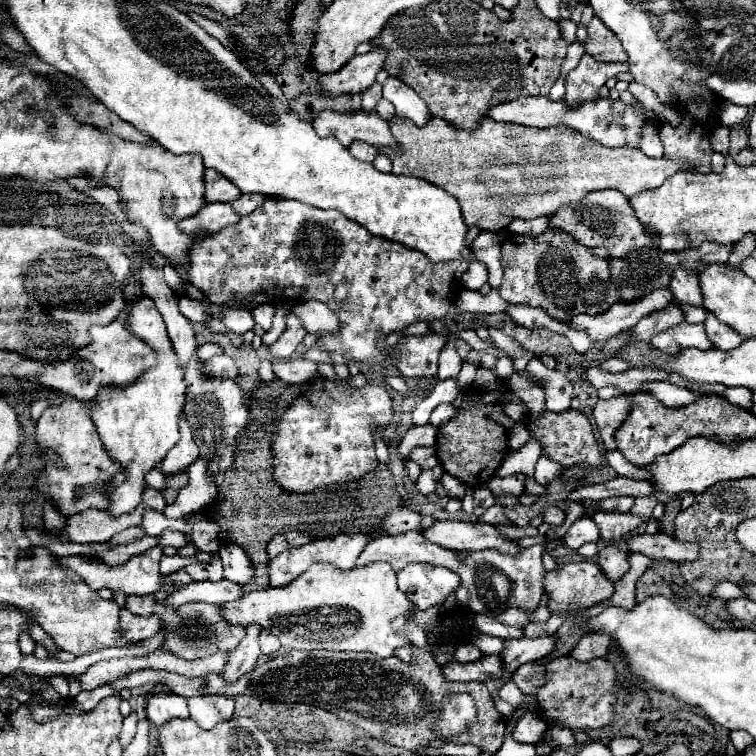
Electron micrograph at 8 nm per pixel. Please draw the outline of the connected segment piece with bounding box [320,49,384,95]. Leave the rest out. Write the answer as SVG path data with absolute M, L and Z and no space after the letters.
M370 49L364 55L354 55L336 73L322 75L320 89L332 95L364 91L374 83L376 73L380 71L380 65L384 65L384 53L380 53L380 49Z

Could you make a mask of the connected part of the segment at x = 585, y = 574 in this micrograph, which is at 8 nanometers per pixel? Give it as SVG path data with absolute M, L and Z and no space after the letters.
M580 561L562 565L560 571L550 571L544 579L544 591L550 595L550 609L566 613L574 609L588 609L600 601L608 601L614 591L614 581L608 581L608 577L604 577L604 571L598 563Z

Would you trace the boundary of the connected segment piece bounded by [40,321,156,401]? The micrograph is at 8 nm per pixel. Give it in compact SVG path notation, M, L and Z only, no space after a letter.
M114 321L106 327L92 327L90 335L92 335L92 343L80 349L78 353L74 353L70 361L46 367L46 371L40 375L40 383L44 387L68 393L82 401L90 401L98 395L100 387L130 385L132 381L136 381L140 375L144 375L148 369L156 365L156 351L148 343L140 341L140 337L132 335L130 329L120 321Z

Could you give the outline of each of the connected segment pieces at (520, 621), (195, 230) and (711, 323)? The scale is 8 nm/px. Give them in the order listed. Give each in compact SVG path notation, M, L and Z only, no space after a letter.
M508 609L508 611L500 613L496 619L502 623L508 623L508 625L514 625L514 627L524 627L528 613L522 613L520 609Z
M206 203L196 215L180 221L180 231L192 235L194 239L204 239L216 235L228 225L238 223L240 217L228 203Z
M706 313L706 321L704 321L704 329L708 333L708 339L712 341L714 349L734 349L736 345L740 345L740 341L744 341L742 335L738 335L732 327L720 323L712 313Z

